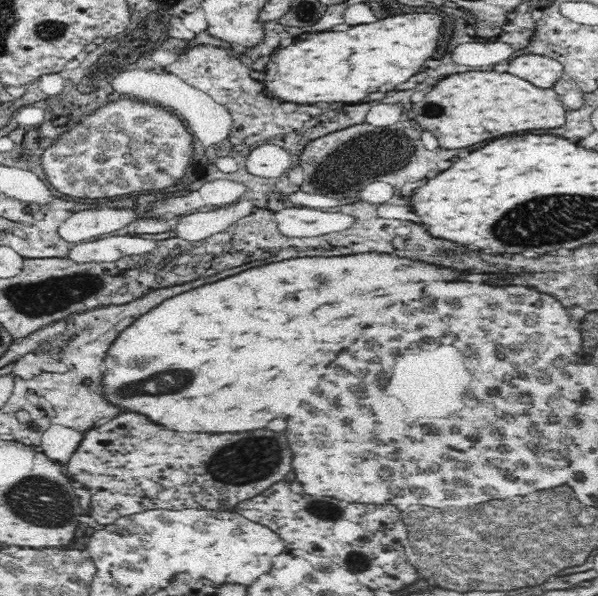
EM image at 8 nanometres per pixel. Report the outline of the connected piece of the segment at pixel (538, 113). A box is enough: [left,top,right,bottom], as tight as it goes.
[412,72,568,148]

